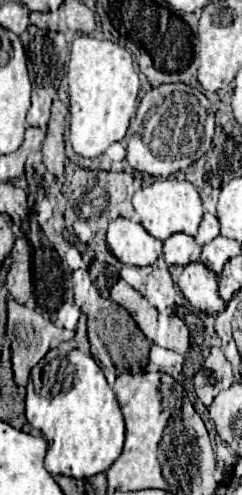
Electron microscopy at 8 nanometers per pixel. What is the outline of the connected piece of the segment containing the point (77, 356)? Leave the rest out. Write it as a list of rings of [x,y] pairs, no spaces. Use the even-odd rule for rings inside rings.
[[[50,349],[34,367],[26,395],[26,417],[48,441],[46,469],[52,475],[86,479],[104,473],[122,453],[124,417],[114,391],[92,355],[78,349],[66,355],[60,349]]]

